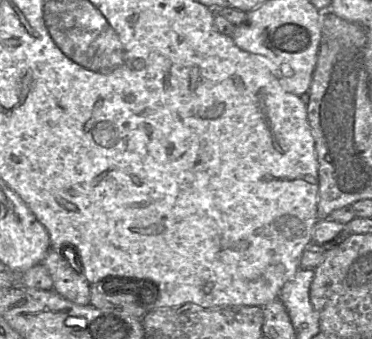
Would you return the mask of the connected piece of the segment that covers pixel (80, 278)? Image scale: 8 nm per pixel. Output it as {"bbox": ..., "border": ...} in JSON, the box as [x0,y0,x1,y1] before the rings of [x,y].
{"bbox":[40,248,90,304],"border":[[[69,248],[61,253],[50,249],[40,264],[48,270],[54,291],[75,304],[90,304],[90,283],[77,254],[69,252]]]}

